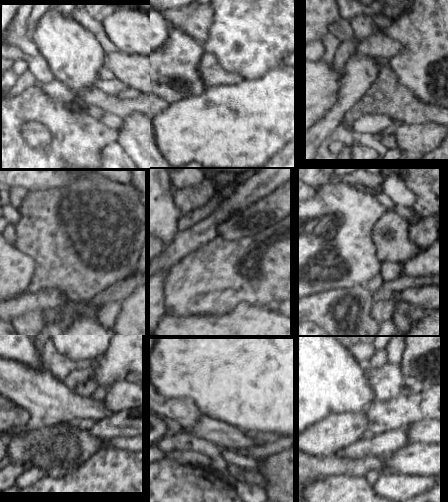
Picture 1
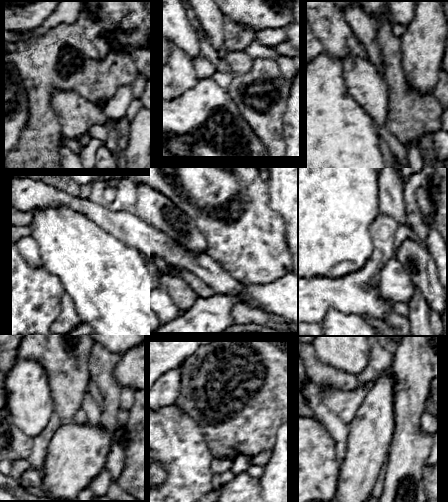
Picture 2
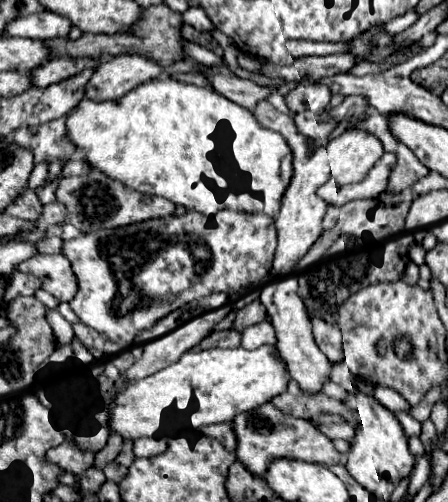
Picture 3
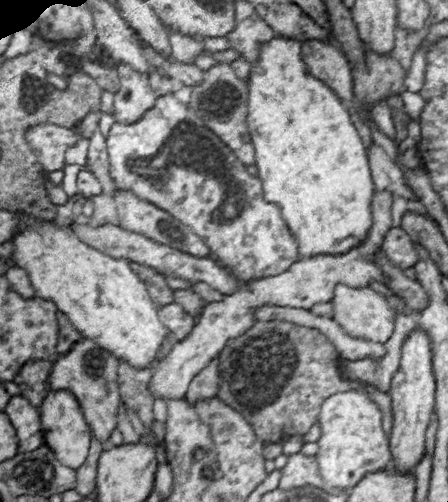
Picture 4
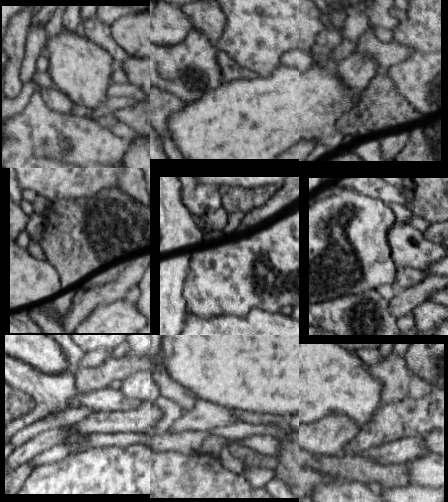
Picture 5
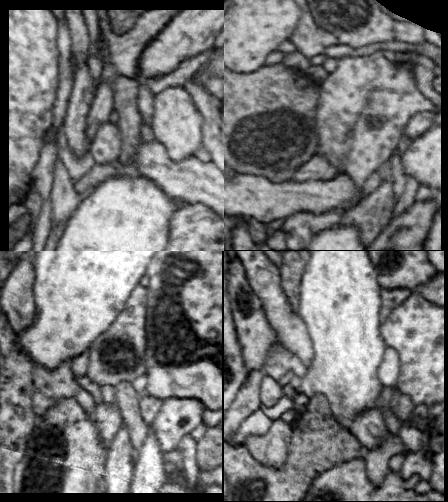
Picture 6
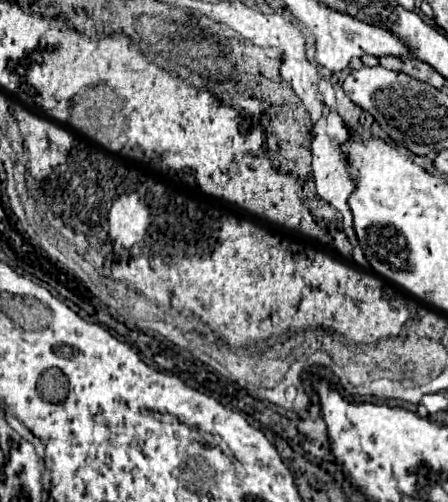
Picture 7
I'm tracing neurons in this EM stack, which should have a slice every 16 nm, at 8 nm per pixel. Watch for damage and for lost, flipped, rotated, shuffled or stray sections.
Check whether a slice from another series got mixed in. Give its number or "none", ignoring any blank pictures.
7

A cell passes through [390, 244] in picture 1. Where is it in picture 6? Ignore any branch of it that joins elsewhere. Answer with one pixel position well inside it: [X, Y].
[177, 416]

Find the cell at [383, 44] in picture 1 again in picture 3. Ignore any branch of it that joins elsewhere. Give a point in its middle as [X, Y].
[75, 460]

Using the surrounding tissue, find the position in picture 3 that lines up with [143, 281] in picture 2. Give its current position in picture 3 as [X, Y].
[215, 357]

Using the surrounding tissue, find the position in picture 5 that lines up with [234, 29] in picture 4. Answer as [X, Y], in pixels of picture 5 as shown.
[405, 369]

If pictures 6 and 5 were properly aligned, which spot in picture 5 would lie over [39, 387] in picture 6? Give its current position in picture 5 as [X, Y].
[404, 393]

